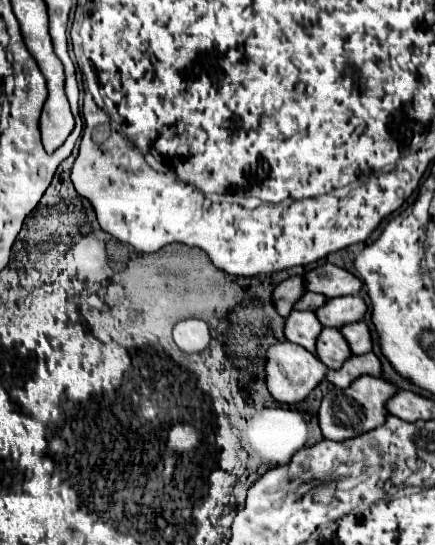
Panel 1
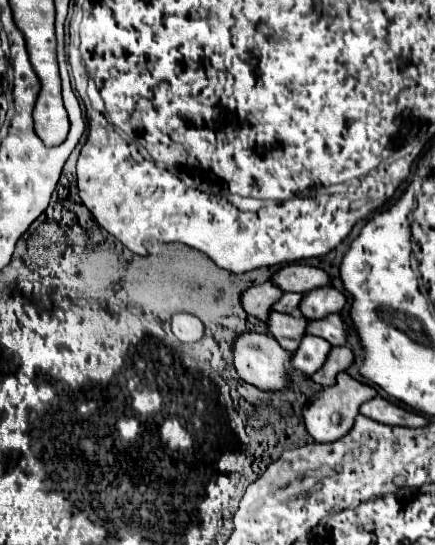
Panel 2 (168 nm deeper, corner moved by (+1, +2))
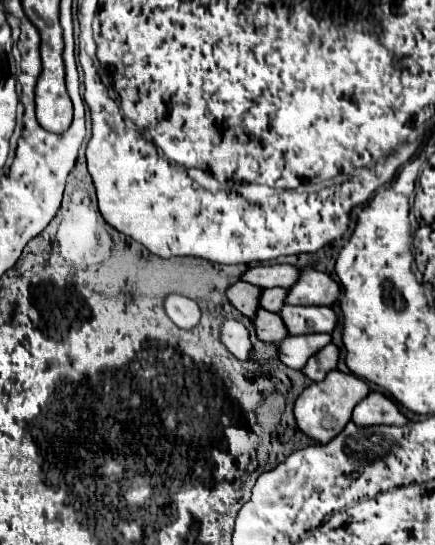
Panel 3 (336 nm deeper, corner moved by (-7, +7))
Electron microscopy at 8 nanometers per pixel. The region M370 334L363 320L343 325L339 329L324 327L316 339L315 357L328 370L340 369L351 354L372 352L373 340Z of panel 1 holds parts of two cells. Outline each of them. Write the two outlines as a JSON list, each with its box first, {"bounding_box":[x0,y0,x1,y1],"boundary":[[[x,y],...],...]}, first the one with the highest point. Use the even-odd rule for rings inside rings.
[{"bounding_box":[339,320,373,355],"boundary":[[[363,320],[343,325],[339,328],[341,337],[344,337],[351,354],[361,355],[373,350],[371,332]]]},{"bounding_box":[315,327,350,370],"boundary":[[[324,327],[316,339],[315,357],[326,365],[328,370],[340,369],[350,357],[348,344],[341,337],[339,329]]]}]

